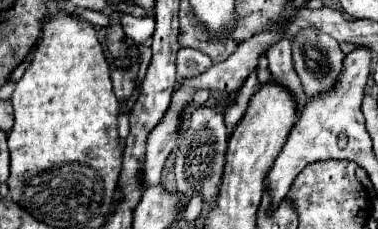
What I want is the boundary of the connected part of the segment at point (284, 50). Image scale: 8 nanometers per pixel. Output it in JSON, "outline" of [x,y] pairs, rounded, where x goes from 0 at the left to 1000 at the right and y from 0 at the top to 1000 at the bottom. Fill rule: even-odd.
{"outline":[[[743,162],[722,197],[712,197],[706,258],[712,258],[717,336],[749,354],[749,371],[770,371],[770,389],[780,389],[780,406],[791,406],[791,485],[796,485],[802,450],[812,450],[812,424],[802,424],[802,380],[791,371],[791,336],[786,336],[786,319],[775,301],[765,170]]]}

